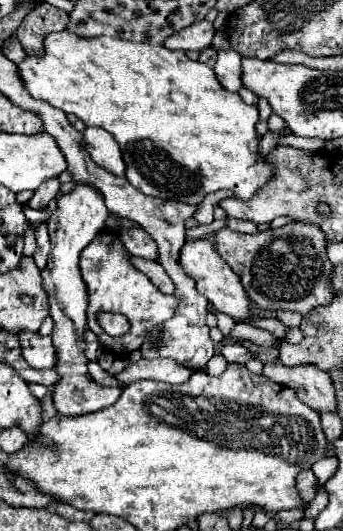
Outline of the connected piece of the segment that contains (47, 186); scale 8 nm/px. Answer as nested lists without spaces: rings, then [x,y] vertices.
[[[50,178],[34,192],[34,196],[30,198],[28,206],[36,208],[36,210],[42,210],[58,192],[60,192],[60,180],[58,178]]]

